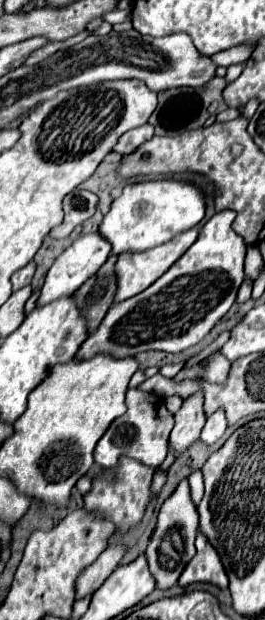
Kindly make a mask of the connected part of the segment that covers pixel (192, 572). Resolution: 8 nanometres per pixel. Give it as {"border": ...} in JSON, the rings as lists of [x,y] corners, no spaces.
{"border":[[[198,531],[196,535],[196,555],[192,557],[192,561],[188,563],[188,567],[184,569],[178,581],[180,587],[192,585],[192,583],[212,583],[220,589],[228,587],[228,577],[218,559],[218,553],[208,543],[206,535],[202,535],[202,531]]]}

